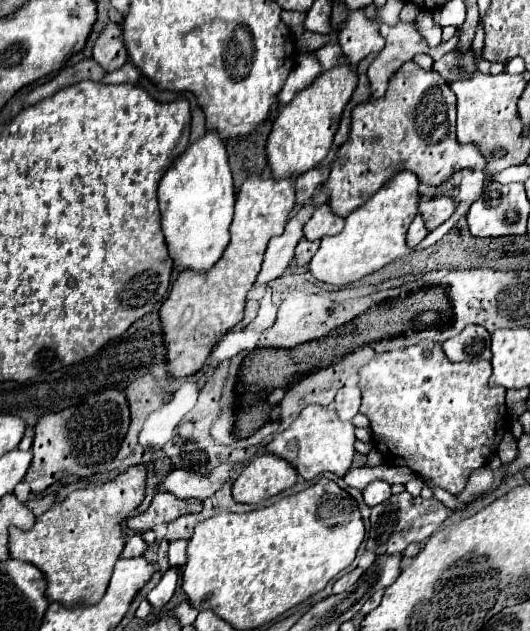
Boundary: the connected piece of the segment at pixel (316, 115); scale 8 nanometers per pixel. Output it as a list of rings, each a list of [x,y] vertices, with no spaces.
[[[344,61],[328,71],[322,71],[314,79],[314,83],[310,83],[304,91],[296,93],[294,99],[282,107],[282,111],[272,123],[272,131],[268,135],[266,145],[268,163],[276,177],[288,177],[288,173],[310,171],[328,155],[332,137],[340,123],[340,115],[352,97],[356,81],[358,75],[354,67]]]

